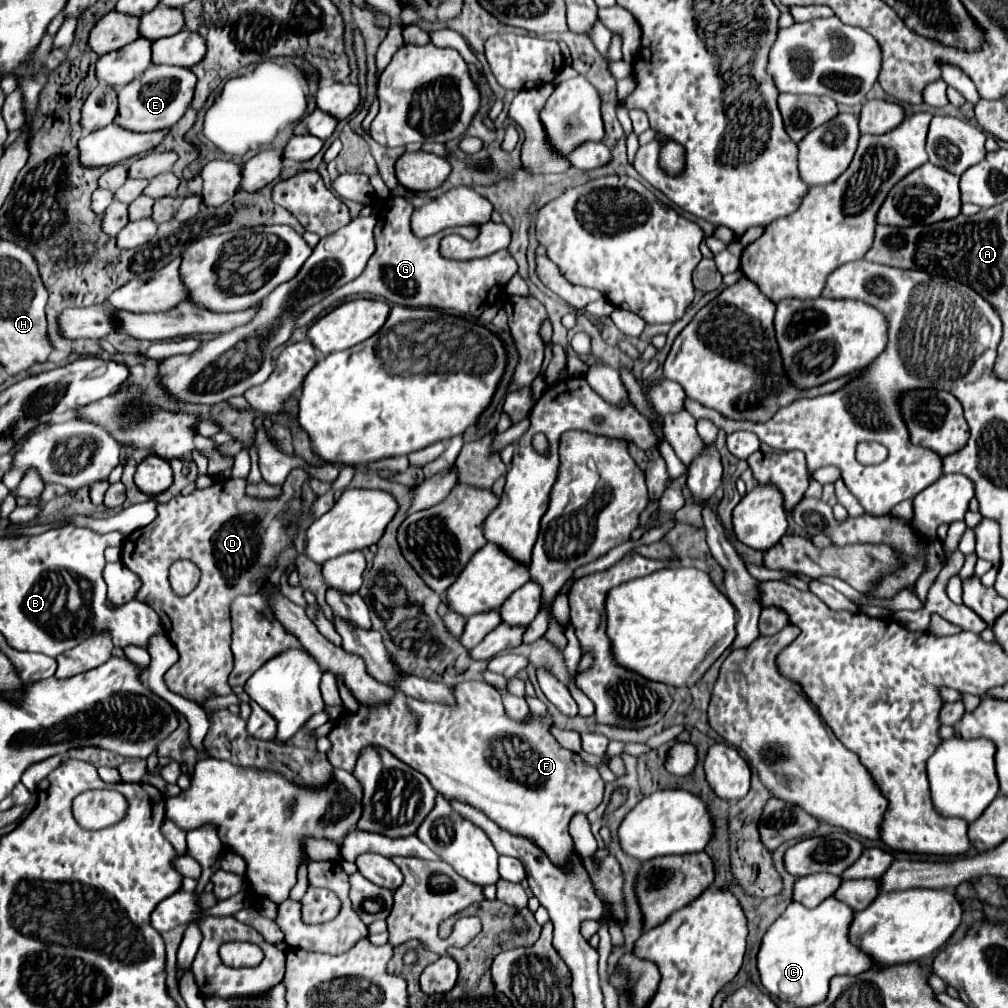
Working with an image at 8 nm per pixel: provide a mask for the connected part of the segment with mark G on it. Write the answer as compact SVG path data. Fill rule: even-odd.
M390 197L382 203L382 209L378 213L378 223L374 227L374 239L376 239L376 251L368 259L366 269L360 277L350 281L348 285L340 287L326 299L322 299L318 305L310 307L306 313L302 313L296 319L296 327L304 327L314 323L322 313L336 307L344 299L356 297L356 295L374 295L382 297L390 303L404 305L404 307L438 307L438 309L454 309L462 315L480 317L486 307L496 301L496 297L502 295L504 287L512 279L512 275L518 271L518 265L514 257L508 253L508 249L502 249L490 257L484 259L472 259L472 261L454 261L444 259L438 251L440 239L444 235L456 233L464 239L472 241L478 235L478 227L456 227L448 231L440 231L440 235L432 235L428 239L420 239L412 235L410 229L410 217L412 217L414 205L406 201L404 197Z

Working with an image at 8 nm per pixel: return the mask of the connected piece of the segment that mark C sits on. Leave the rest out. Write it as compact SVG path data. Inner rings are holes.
M828 897L814 909L792 901L766 931L758 951L758 971L766 991L798 1007L812 1007L828 997L834 975L860 975L874 969L874 959L848 939L852 919L854 911L836 897Z

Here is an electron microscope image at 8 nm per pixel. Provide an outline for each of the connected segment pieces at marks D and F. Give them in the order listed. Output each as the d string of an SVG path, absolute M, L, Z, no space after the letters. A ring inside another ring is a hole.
M292 469L286 478L284 487L282 487L282 495L280 495L278 499L274 499L274 501L248 497L246 491L244 491L244 489L246 489L246 481L244 481L244 479L224 479L224 481L216 481L216 483L214 483L212 487L208 487L208 489L196 489L196 491L190 493L190 495L178 495L178 497L170 499L168 503L158 505L158 517L156 517L156 521L152 521L150 525L146 525L146 527L142 527L142 529L136 529L134 533L130 533L130 535L124 539L124 543L122 543L122 563L142 579L140 595L136 595L136 599L142 601L142 603L146 603L148 607L152 607L152 609L160 615L160 619L162 619L162 623L164 623L164 631L168 633L168 637L172 639L172 643L176 645L176 649L178 649L178 653L180 653L180 661L174 663L174 665L166 671L166 675L164 675L166 685L168 685L168 689L170 689L172 693L178 693L178 695L182 695L182 697L186 697L186 699L190 699L190 701L194 701L194 703L198 703L198 705L202 705L202 703L204 703L206 699L210 699L212 695L228 695L228 693L232 693L232 689L230 689L230 685L228 685L228 675L230 675L230 671L232 671L232 661L234 661L232 651L230 651L230 639L232 639L230 603L232 603L238 595L258 593L258 591L260 591L260 581L268 579L268 575L270 575L270 571L272 571L272 567L274 567L276 555L278 555L288 543L292 543L292 539L294 539L294 535L296 535L296 529L286 529L286 525L288 525L292 519L296 519L298 513L300 513L300 487L302 487L302 483L308 481L308 479L310 479L308 471L304 471L304 469ZM176 559L192 559L192 561L200 567L200 571L202 571L202 577L200 577L198 587L196 587L190 595L184 595L184 597L178 597L178 595L172 591L170 583L168 583L168 569L170 569L170 565L172 565Z
M468 681L456 685L454 705L414 699L404 695L396 687L392 687L392 691L394 695L390 701L370 707L360 705L356 713L346 713L334 725L334 729L328 733L332 749L326 753L332 767L354 771L358 753L366 745L380 745L400 761L408 763L412 769L420 771L432 783L432 787L448 801L468 803L470 807L482 811L488 819L492 819L500 829L512 835L528 837L532 843L536 843L536 847L540 847L552 859L552 863L568 871L572 857L578 855L574 841L568 833L570 819L576 813L590 813L602 803L604 781L596 767L584 763L580 755L564 749L554 739L550 713L546 713L544 717L530 713L530 717L524 723L514 721L506 715L500 693L484 681L482 683Z

